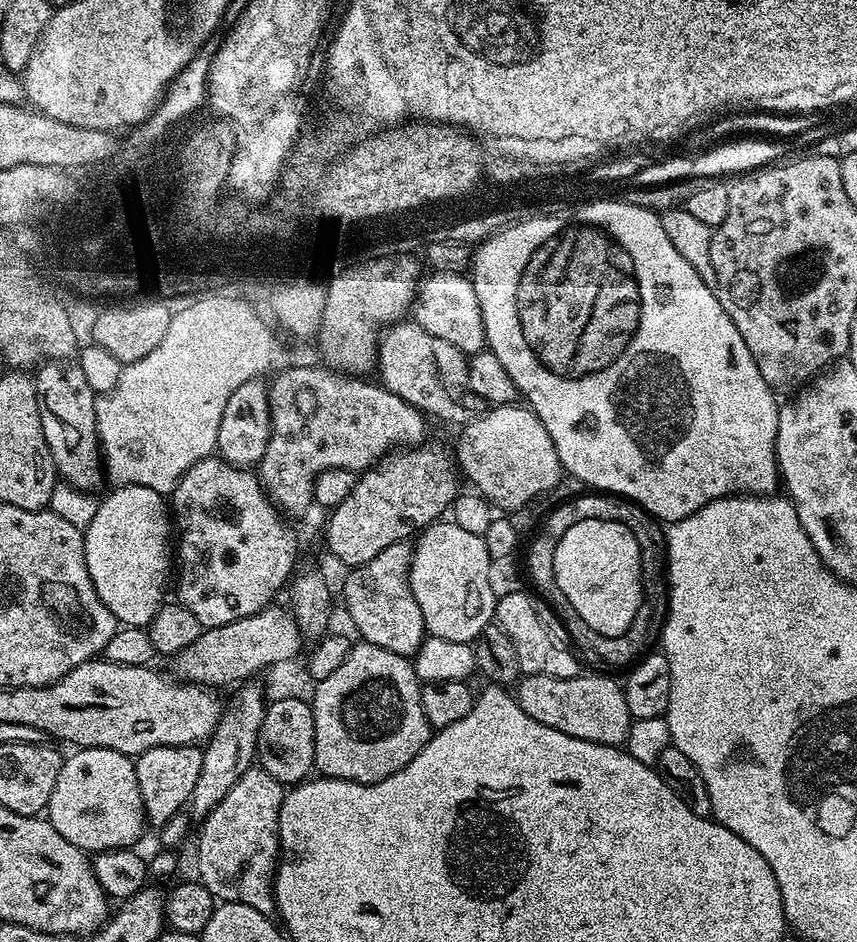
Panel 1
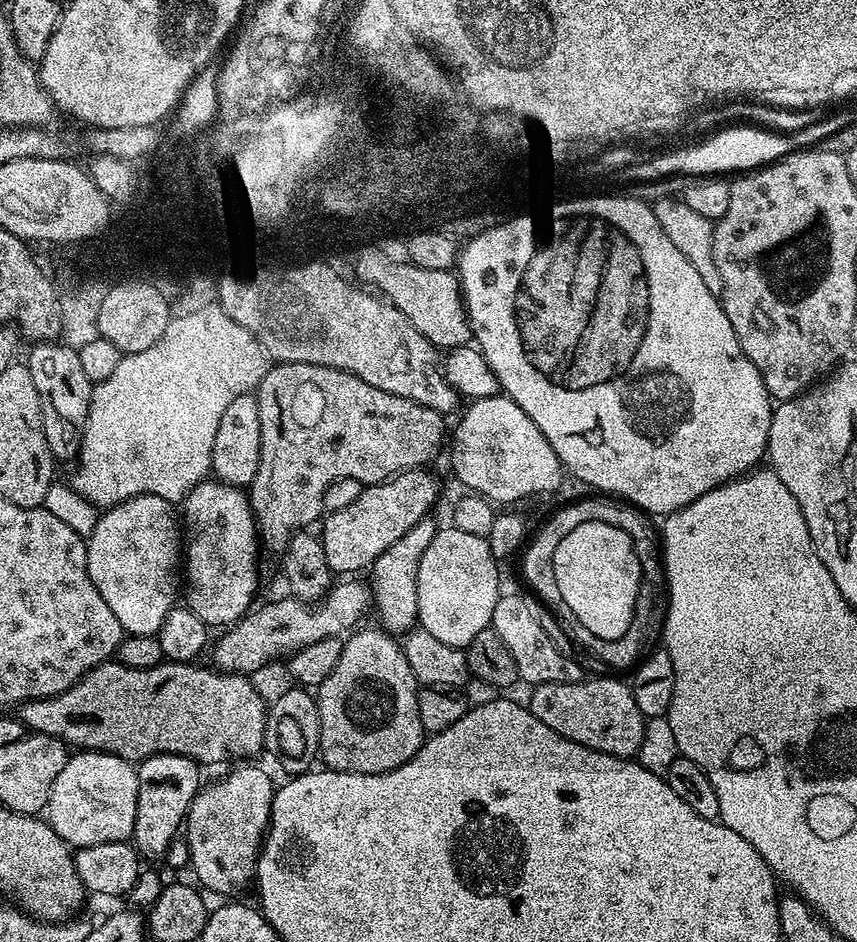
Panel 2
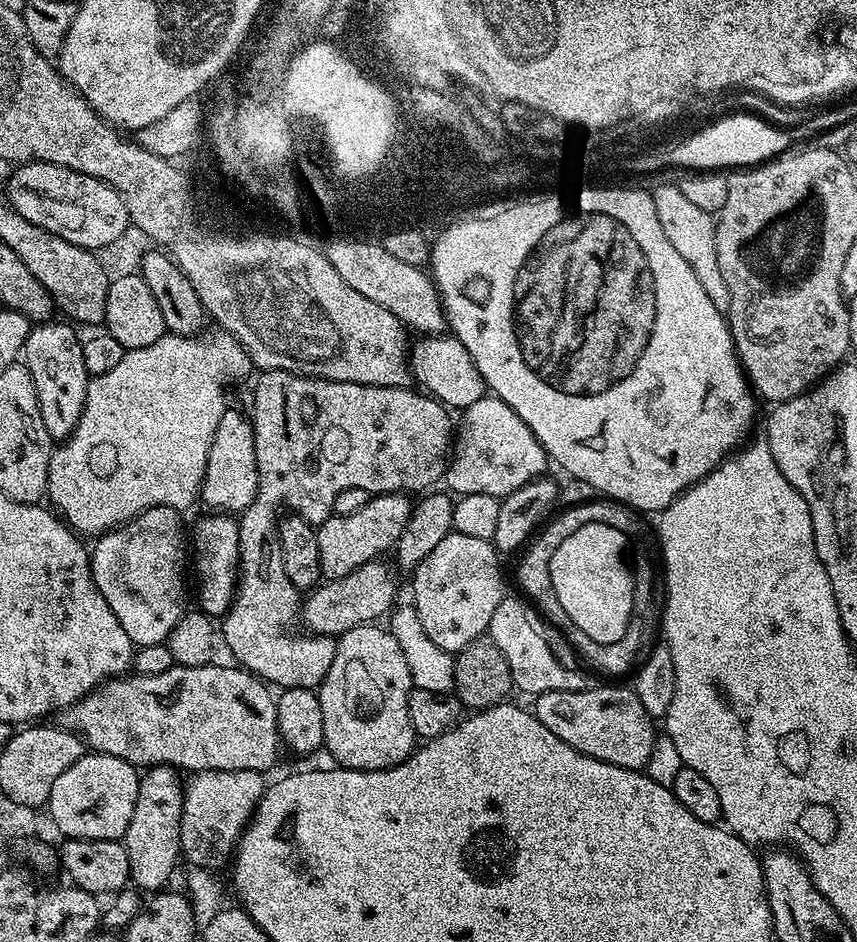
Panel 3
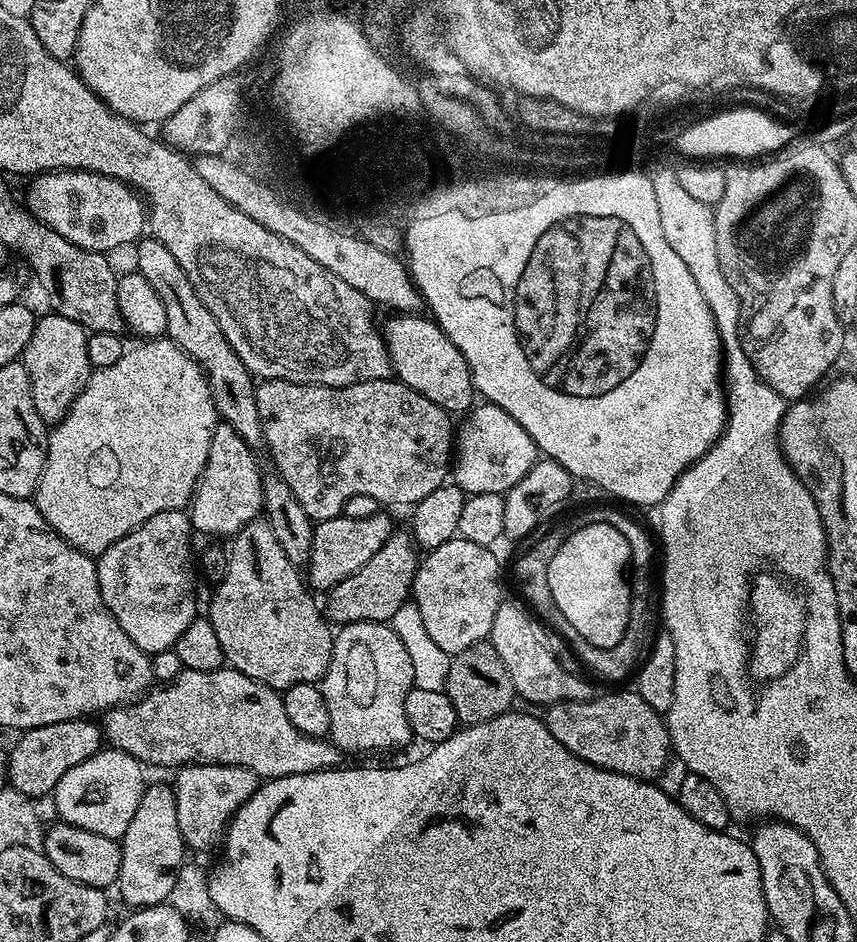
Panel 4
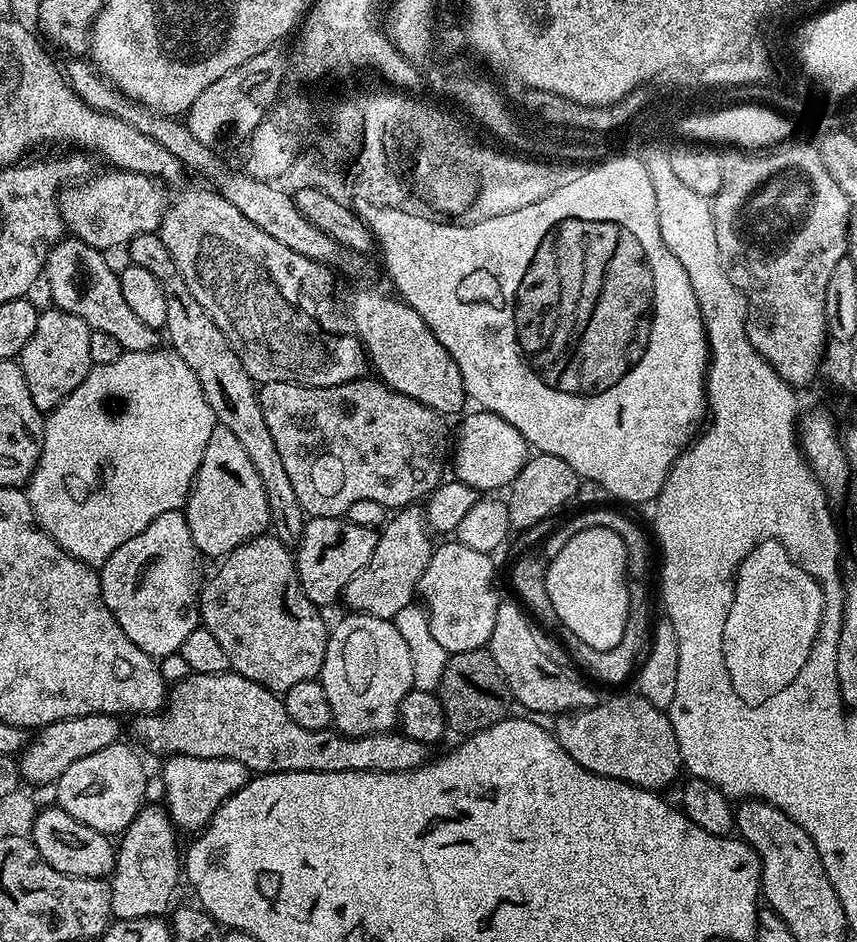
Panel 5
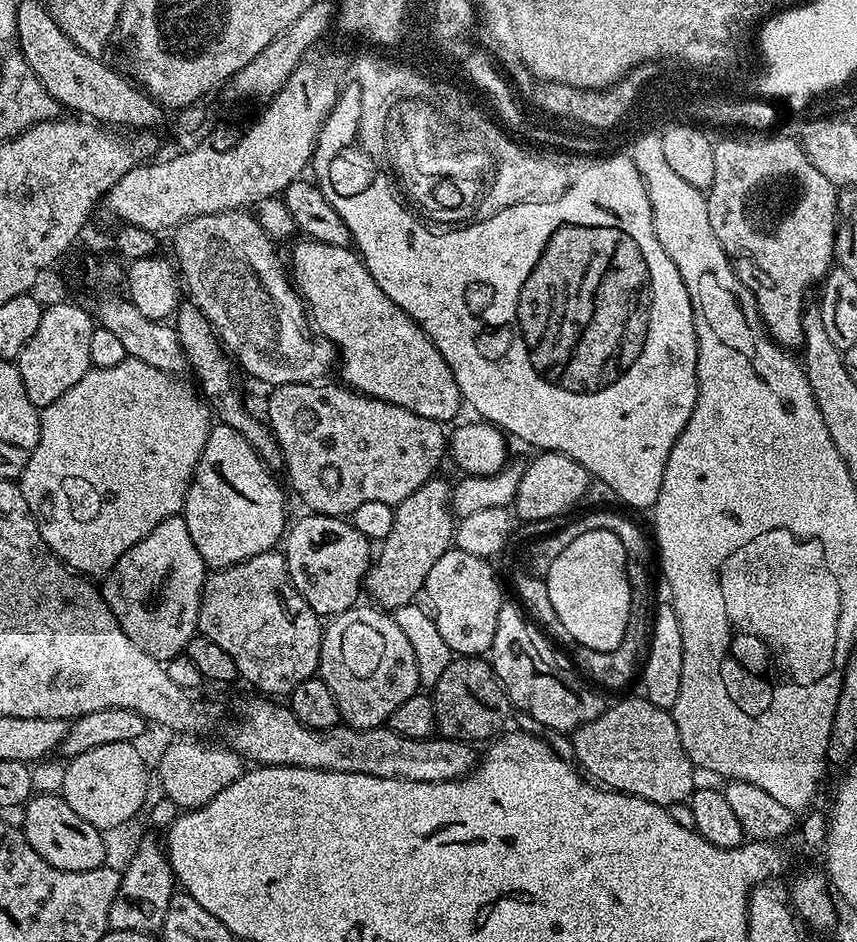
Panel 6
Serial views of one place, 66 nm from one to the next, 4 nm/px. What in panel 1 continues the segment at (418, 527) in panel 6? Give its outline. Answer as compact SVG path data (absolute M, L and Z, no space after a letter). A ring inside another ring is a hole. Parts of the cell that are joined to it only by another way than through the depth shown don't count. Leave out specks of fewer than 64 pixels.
M276 607L263 608L258 614L238 618L238 622L226 622L226 626L203 629L200 636L194 638L186 650L176 653L171 661L176 679L221 690L227 684L240 686L251 681L255 672L263 673L276 662L297 659L302 645L300 627L287 607Z

